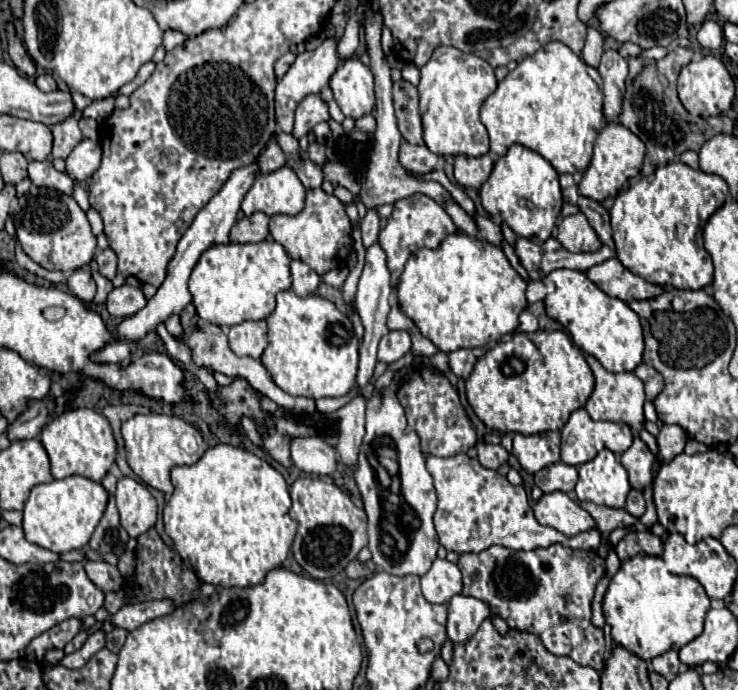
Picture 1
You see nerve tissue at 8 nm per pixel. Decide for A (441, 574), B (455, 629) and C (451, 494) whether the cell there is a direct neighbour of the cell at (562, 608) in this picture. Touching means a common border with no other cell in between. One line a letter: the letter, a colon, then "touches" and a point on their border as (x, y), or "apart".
A: touches (461, 577)
B: touches (481, 599)
C: touches (529, 550)

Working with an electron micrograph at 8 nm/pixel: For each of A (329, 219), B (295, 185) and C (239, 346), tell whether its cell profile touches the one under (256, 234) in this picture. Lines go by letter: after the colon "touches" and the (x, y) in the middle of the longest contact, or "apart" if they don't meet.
A: touches (268, 227)
B: touches (257, 212)
C: apart

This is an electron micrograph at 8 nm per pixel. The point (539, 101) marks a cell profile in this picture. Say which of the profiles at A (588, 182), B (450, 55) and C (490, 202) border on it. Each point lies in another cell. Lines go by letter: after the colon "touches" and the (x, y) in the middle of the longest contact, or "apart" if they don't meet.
A: touches (593, 150)
B: touches (482, 121)
C: touches (532, 150)

